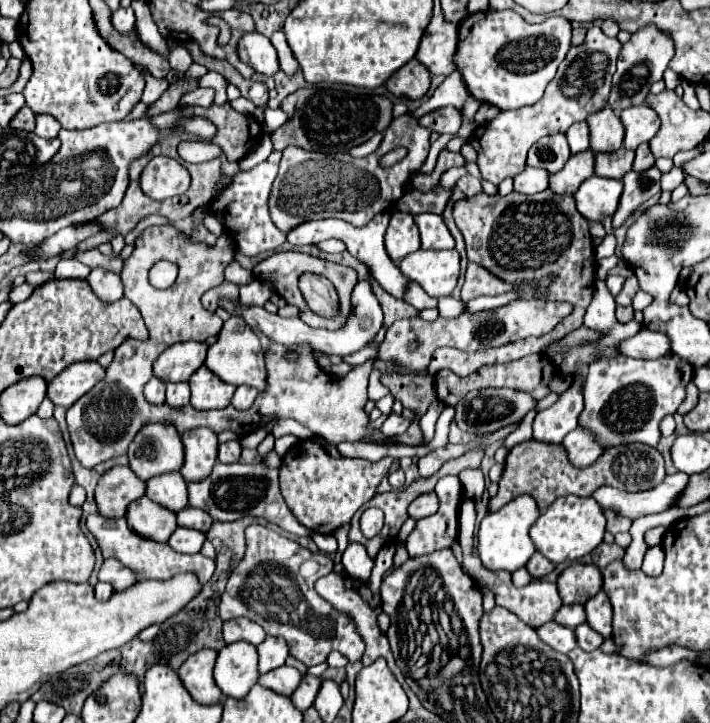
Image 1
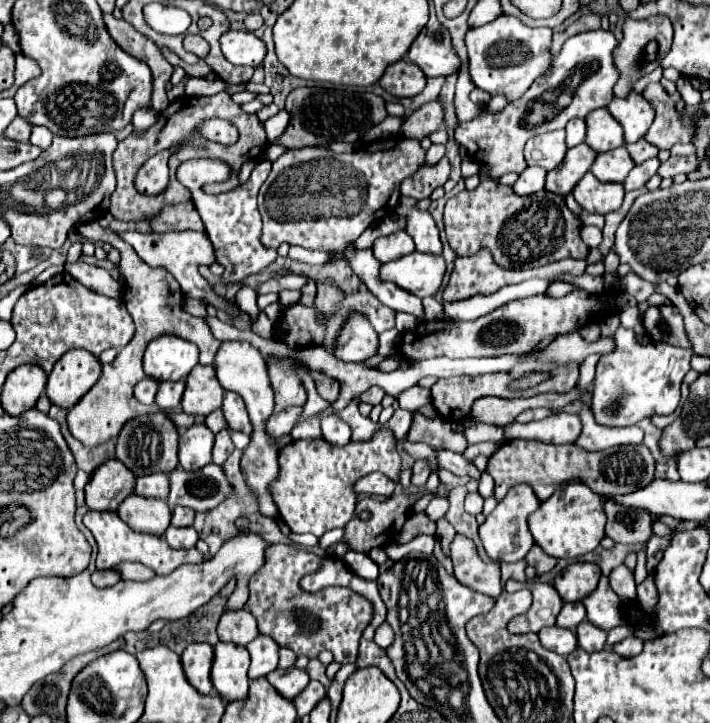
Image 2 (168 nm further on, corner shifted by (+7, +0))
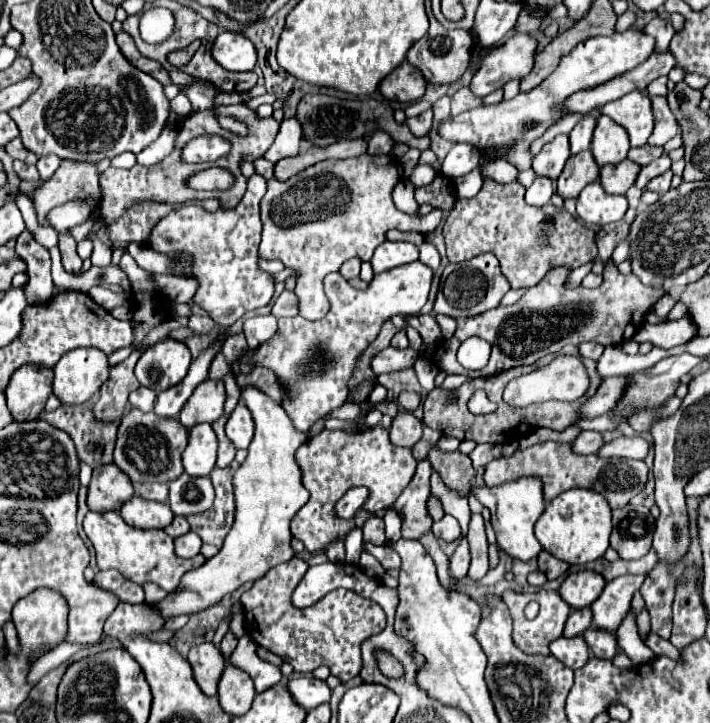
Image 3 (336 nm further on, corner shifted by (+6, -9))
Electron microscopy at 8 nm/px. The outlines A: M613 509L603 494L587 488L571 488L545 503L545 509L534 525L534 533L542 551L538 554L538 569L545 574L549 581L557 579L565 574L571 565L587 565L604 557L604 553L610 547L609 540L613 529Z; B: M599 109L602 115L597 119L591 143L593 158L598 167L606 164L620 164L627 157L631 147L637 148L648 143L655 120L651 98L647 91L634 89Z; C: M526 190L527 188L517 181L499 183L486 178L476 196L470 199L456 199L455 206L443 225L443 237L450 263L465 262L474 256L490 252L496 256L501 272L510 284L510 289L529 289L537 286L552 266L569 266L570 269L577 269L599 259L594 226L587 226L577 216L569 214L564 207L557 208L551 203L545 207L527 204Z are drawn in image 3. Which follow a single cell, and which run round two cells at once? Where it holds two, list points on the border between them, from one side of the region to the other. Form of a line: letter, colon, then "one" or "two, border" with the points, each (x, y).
A: two, border (542, 549), (556, 557), (570, 565)
B: two, border (602, 115), (609, 117), (625, 130), (631, 146)
C: one

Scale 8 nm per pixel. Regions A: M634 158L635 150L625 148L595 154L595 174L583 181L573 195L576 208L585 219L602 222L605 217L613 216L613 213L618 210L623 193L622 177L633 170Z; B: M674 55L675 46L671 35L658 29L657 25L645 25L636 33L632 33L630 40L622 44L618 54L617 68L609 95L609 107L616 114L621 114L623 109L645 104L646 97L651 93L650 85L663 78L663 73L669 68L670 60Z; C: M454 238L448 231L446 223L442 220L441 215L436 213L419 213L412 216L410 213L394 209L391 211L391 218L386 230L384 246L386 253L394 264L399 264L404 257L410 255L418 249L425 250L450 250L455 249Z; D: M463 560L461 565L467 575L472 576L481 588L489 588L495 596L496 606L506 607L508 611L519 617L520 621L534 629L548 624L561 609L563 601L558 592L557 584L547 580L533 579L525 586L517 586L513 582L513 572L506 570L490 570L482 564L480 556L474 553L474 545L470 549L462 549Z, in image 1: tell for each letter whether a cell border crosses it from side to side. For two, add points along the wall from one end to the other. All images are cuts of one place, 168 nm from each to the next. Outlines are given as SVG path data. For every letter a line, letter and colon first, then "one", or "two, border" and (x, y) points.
A: two, border (595, 174), (608, 177), (621, 180)
B: one
C: two, border (414, 216), (413, 220), (418, 230), (421, 248)
D: one

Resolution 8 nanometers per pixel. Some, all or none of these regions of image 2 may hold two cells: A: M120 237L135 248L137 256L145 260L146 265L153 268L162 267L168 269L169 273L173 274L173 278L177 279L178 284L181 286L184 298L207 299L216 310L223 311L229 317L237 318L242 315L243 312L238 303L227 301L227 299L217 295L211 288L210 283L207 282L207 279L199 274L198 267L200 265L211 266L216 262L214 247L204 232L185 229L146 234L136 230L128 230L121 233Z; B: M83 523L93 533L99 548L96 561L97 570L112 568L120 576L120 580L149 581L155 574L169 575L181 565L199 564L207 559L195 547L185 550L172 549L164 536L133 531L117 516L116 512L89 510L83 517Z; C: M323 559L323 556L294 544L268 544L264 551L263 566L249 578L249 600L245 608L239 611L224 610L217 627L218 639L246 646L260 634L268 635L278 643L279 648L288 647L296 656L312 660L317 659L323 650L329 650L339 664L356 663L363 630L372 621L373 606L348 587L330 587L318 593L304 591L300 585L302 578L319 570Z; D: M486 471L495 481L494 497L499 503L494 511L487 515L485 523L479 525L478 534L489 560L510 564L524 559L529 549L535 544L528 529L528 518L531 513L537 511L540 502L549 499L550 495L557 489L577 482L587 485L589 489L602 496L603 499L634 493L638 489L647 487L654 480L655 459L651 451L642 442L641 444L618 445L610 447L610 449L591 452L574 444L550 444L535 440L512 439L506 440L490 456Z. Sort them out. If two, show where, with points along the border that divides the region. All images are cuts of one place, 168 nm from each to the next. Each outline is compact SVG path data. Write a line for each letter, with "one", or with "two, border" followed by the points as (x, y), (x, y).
A: one
B: two, border (111, 567), (124, 561), (136, 561), (148, 566), (156, 573)
C: two, border (244, 609), (254, 618), (257, 623), (257, 630), (260, 633)
D: two, border (540, 501), (525, 483), (517, 483), (504, 495), (500, 502)

